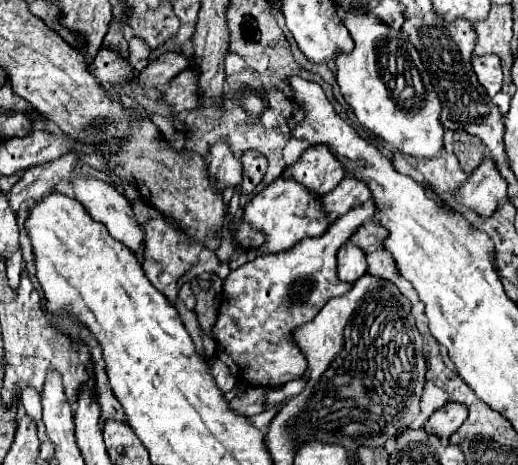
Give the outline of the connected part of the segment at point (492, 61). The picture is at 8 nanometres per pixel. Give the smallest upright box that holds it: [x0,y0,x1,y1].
[472,54,502,96]

